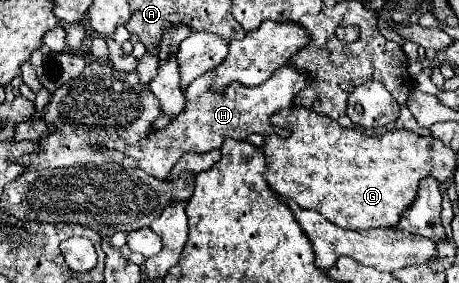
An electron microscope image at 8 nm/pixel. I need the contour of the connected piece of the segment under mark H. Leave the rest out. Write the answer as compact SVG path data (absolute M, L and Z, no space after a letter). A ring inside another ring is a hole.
M287 65L287 67L279 69L279 73L275 73L267 83L261 83L257 87L243 87L241 83L231 83L223 95L215 95L209 91L213 77L215 77L215 73L211 71L199 79L195 79L189 85L189 89L185 91L187 109L183 111L183 115L173 119L165 129L143 137L135 147L123 149L125 155L129 155L137 161L139 169L143 169L145 173L149 173L157 179L165 179L165 177L169 177L171 169L175 167L175 163L179 161L181 155L207 153L211 149L221 147L227 137L245 139L251 133L259 133L259 135L275 133L279 137L289 137L289 131L273 127L269 117L273 113L279 113L285 107L291 107L293 97L309 83L309 77L305 73Z

